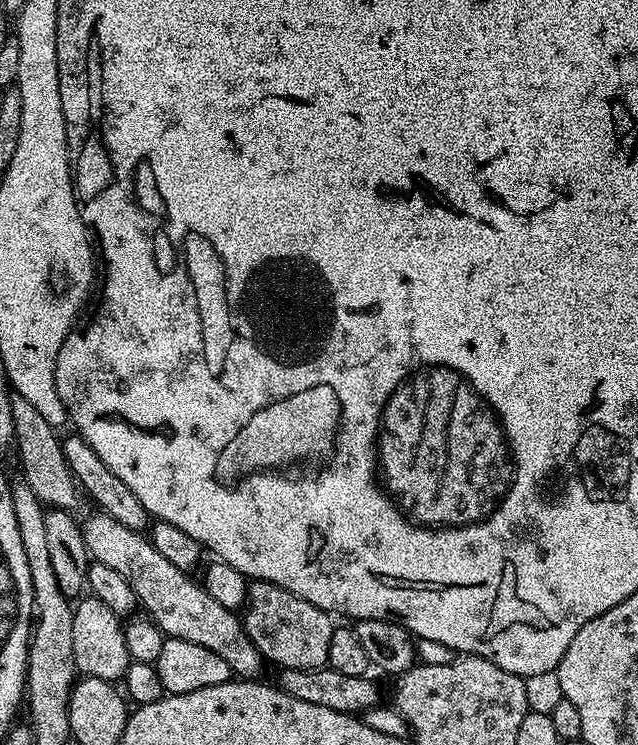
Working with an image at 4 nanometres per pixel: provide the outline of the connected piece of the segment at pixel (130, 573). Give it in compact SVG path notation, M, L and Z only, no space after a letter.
M95 513L96 516L83 521L81 525L82 536L85 540L85 546L89 557L98 563L116 570L122 575L130 588L136 595L139 607L145 608L147 619L153 620L165 637L181 640L182 642L194 642L194 646L206 646L206 650L211 650L218 654L230 666L230 670L240 678L256 678L261 674L260 671L266 668L266 661L260 655L260 651L250 642L250 638L244 629L244 621L233 609L221 606L215 598L210 598L210 594L205 590L203 583L196 584L191 579L189 573L178 570L174 562L169 562L158 554L158 550L152 545L151 539L144 532L135 532L122 526L120 522L114 521L104 513Z

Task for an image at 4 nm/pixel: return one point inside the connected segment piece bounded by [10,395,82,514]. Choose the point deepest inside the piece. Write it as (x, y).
(43, 466)

